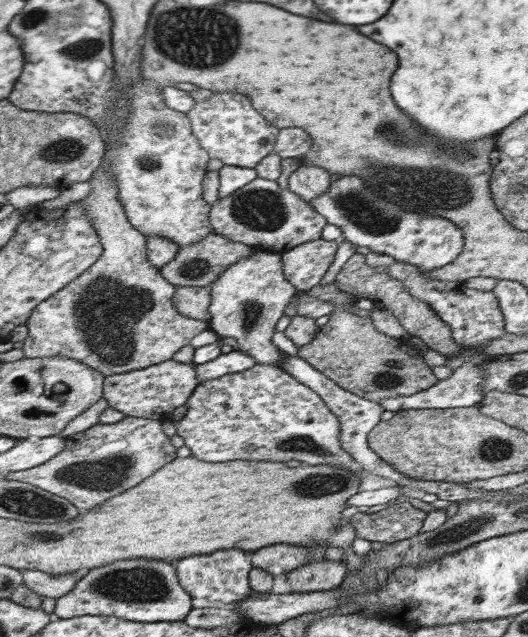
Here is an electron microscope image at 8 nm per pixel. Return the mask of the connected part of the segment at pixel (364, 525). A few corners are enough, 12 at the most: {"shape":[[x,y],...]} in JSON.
{"shape":[[402,502],[349,521],[356,538],[387,545],[418,533],[424,511]]}

